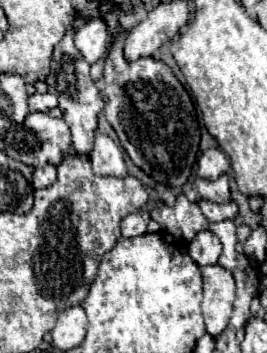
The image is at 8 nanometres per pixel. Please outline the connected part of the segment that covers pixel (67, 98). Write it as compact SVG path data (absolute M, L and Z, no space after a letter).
M70 28L62 42L60 42L60 50L56 50L54 58L52 58L52 72L46 78L48 90L52 94L58 96L58 108L64 114L64 122L68 124L70 132L72 132L72 148L78 154L88 154L88 148L92 148L92 140L94 140L94 130L98 124L98 114L104 108L104 100L100 96L100 90L96 88L94 80L90 78L90 64L80 56L80 52L74 46L74 34L76 30Z

